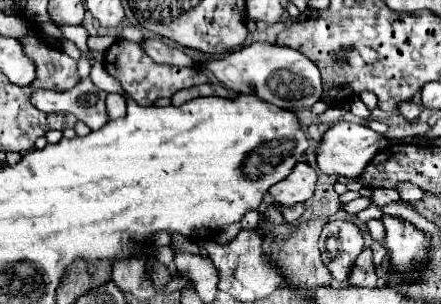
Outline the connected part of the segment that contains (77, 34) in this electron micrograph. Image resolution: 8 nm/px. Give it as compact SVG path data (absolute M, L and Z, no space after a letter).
M64 24L64 26L60 28L60 32L78 46L78 50L80 50L82 56L90 56L90 48L88 48L88 44L86 44L86 38L88 38L86 28L82 28L82 26L66 26L66 24Z

